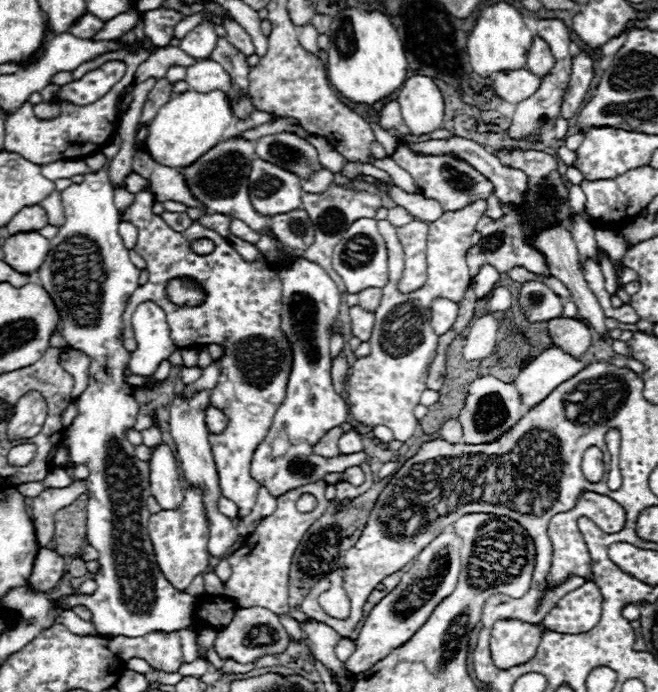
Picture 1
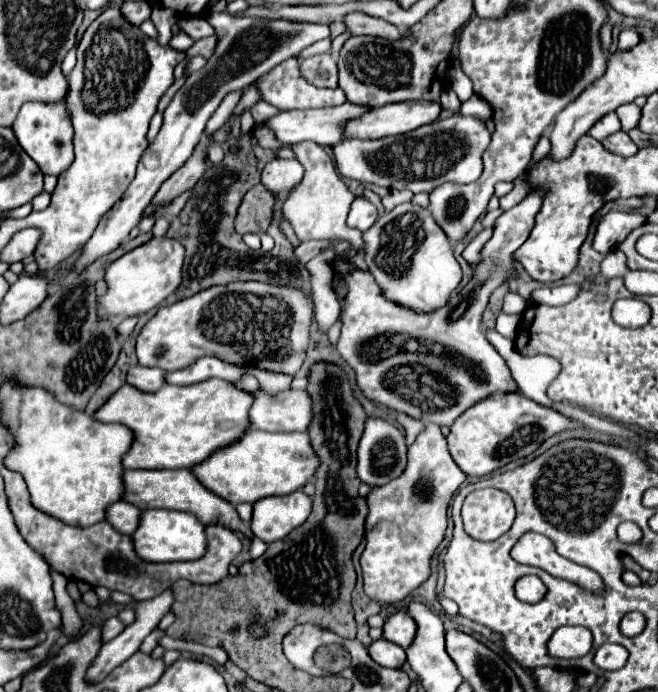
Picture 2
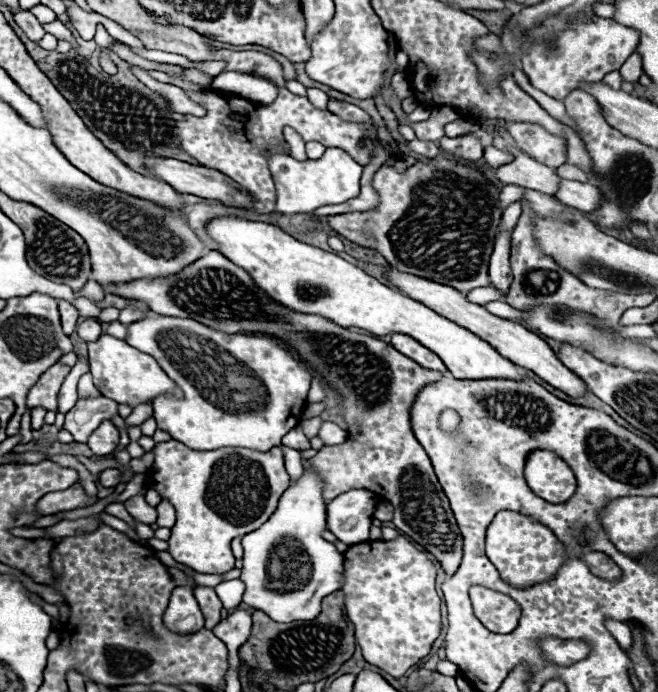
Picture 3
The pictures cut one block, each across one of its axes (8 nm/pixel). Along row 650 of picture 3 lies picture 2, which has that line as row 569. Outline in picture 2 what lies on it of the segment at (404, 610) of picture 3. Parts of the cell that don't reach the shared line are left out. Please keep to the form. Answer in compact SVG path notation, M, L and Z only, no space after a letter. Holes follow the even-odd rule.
M426 424L424 432L418 434L414 444L408 448L408 466L402 476L396 480L372 488L368 494L368 518L366 518L366 548L362 552L360 564L364 572L364 592L378 602L398 602L404 596L408 596L414 588L418 588L428 576L430 576L430 558L434 550L440 546L444 540L444 530L446 530L446 510L448 504L454 496L454 492L460 488L464 482L466 474L456 466L452 460L446 440L440 432L438 424Z

